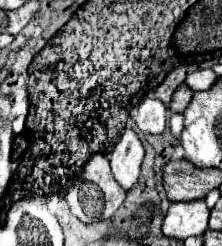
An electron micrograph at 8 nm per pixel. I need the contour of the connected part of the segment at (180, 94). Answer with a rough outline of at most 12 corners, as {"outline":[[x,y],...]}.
{"outline":[[187,84],[175,90],[169,108],[183,112],[193,96]]}

